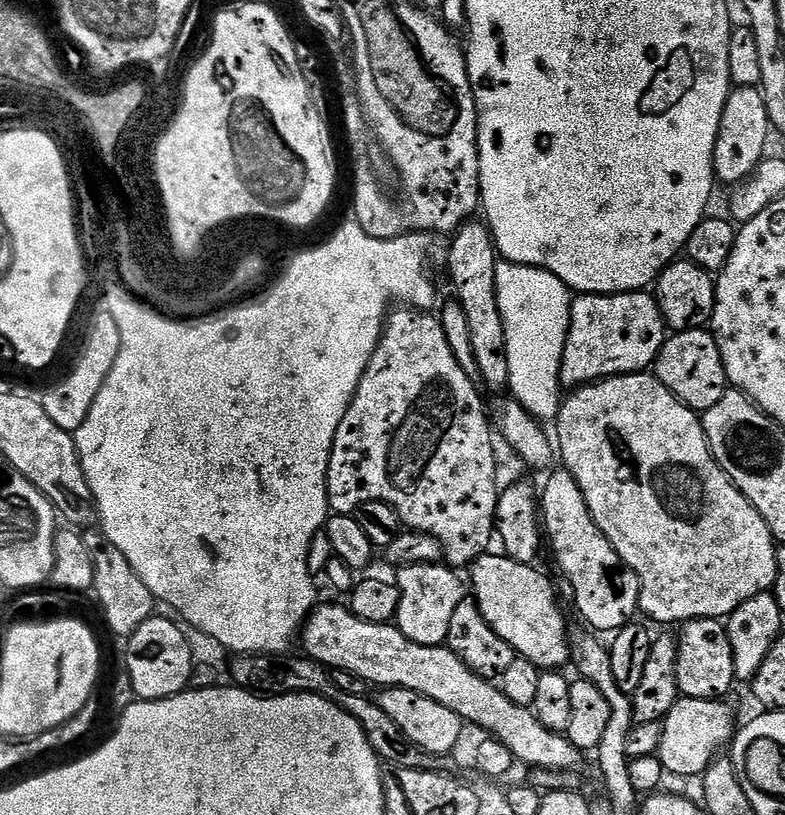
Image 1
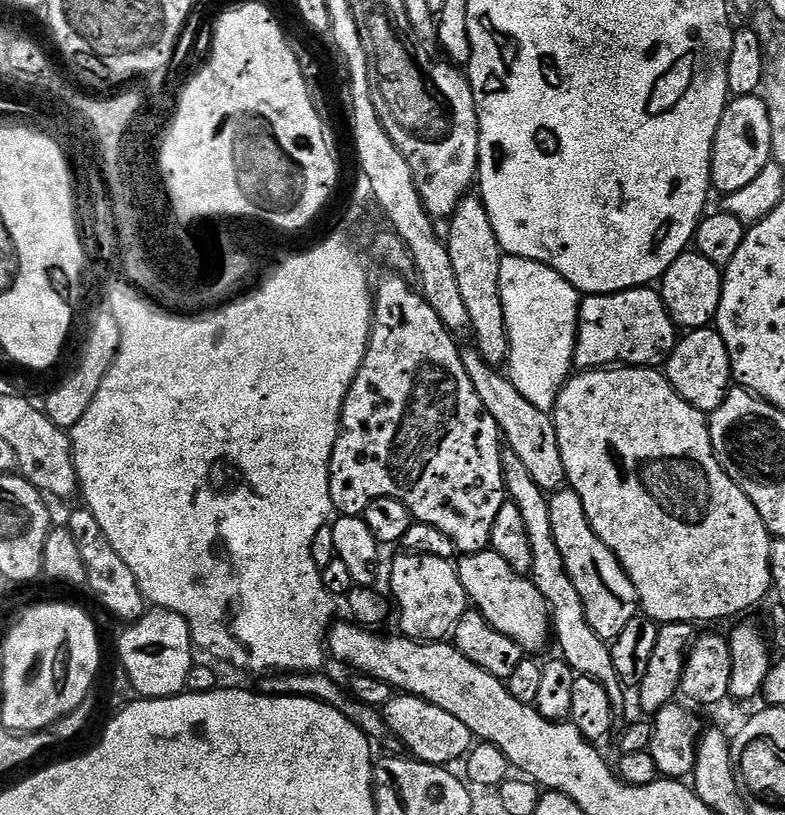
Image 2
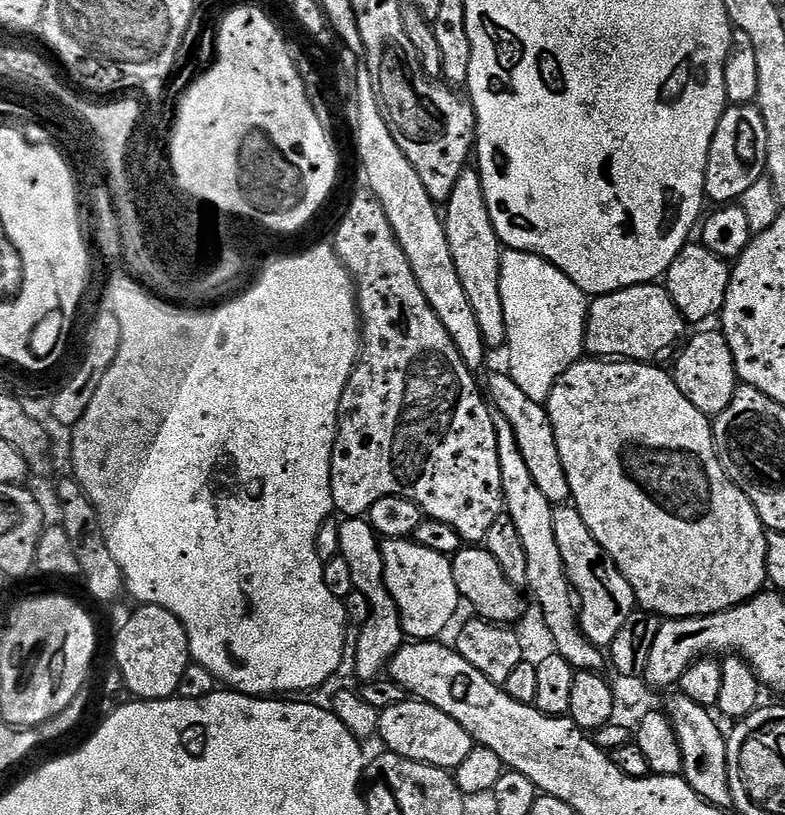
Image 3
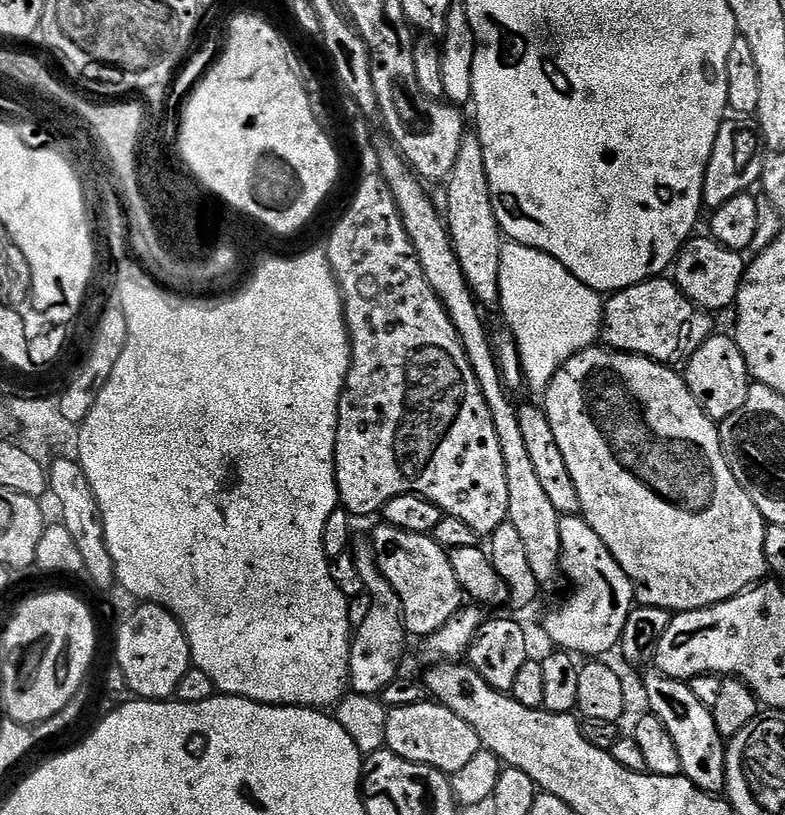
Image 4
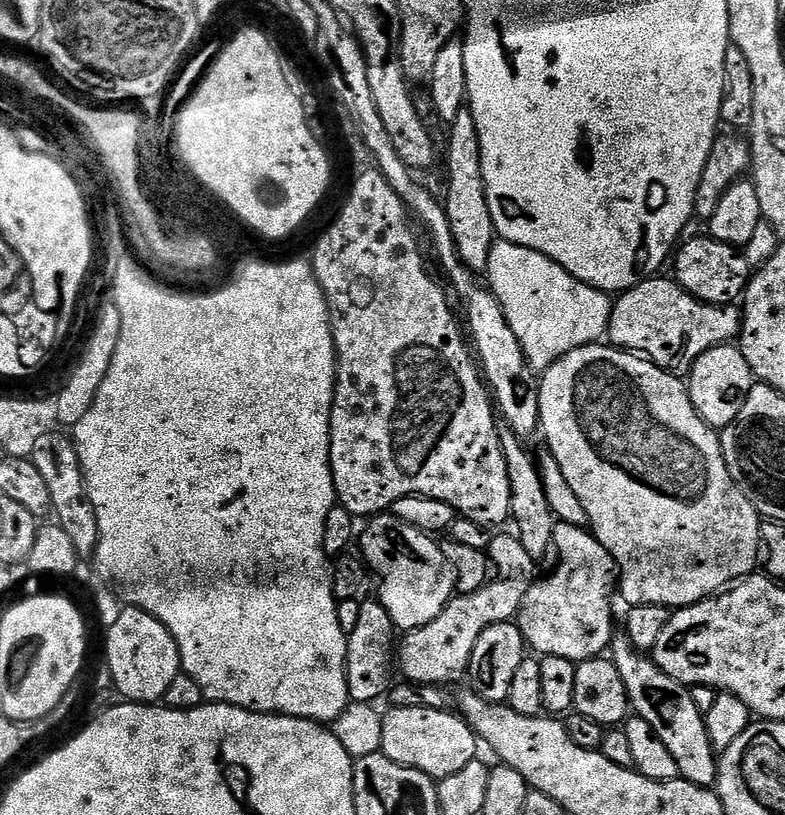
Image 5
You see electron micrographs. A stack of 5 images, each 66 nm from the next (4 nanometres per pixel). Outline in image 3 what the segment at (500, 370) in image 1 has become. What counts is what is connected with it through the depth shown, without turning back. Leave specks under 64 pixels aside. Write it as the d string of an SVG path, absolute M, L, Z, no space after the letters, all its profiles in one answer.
M466 170L461 174L458 182L454 184L454 190L446 202L442 215L446 238L450 242L450 255L454 257L454 266L458 266L458 278L462 278L462 286L466 289L466 298L470 298L470 306L474 309L474 318L478 318L478 326L484 335L485 345L489 349L503 349L508 343L508 335L506 334L506 310L502 310L502 286L500 285L502 245L494 230L490 210L486 206L486 194L482 190L482 178L479 171Z

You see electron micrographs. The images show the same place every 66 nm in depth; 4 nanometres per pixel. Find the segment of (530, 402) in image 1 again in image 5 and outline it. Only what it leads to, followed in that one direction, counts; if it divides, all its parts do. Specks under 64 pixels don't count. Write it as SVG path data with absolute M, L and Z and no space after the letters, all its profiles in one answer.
M497 239L490 250L486 283L498 298L533 373L542 374L570 350L605 339L613 297L574 278L546 254Z

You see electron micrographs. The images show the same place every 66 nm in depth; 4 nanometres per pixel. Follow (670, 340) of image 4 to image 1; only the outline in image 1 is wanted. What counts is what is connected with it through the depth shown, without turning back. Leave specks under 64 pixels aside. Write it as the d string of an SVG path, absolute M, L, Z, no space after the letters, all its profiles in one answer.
M647 291L617 292L615 294L580 294L573 299L572 317L570 318L570 330L566 334L566 350L562 354L562 370L560 371L560 382L565 389L575 390L583 388L586 384L594 384L598 380L609 380L612 376L629 376L635 372L648 372L655 365L658 354L662 350L666 339L666 325L655 295Z

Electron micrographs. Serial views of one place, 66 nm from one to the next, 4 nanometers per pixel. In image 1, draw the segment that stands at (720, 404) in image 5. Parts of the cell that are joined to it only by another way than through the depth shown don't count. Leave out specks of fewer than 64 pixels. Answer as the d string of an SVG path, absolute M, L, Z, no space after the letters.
M695 328L689 332L672 332L667 337L654 365L654 375L666 390L673 392L687 408L702 414L718 403L724 392L729 391L728 375L722 366L722 354L711 331Z

